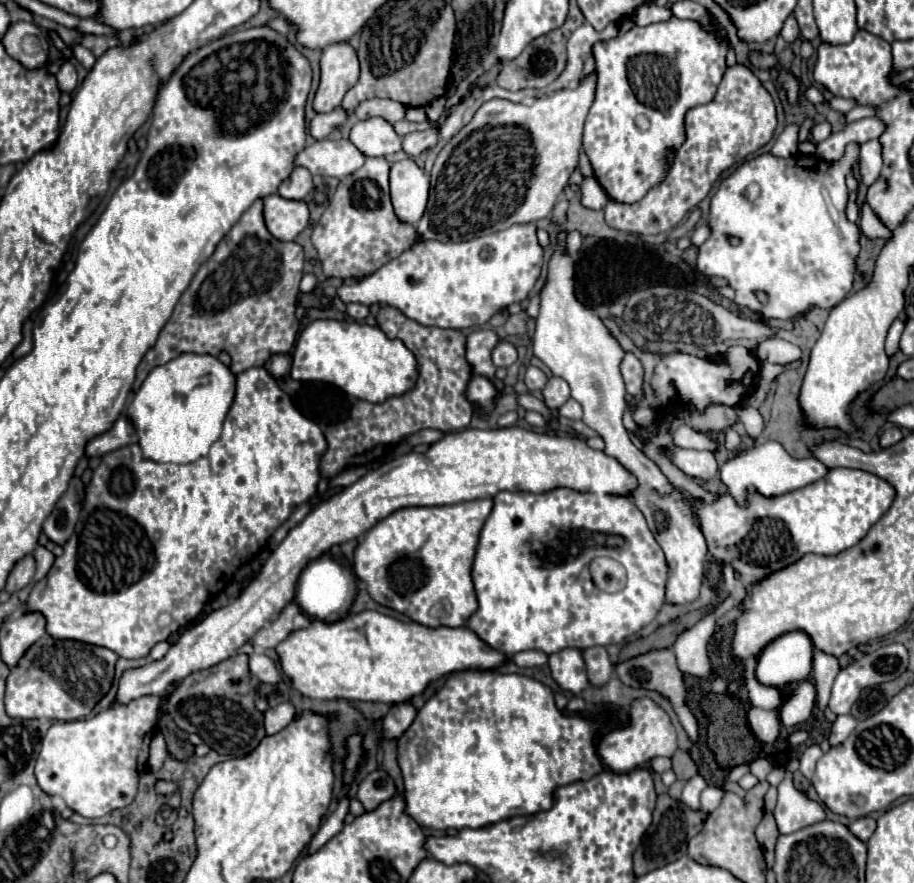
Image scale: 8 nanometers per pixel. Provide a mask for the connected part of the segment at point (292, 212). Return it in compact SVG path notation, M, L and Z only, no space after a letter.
M279 194L263 198L265 224L277 240L293 240L309 224L309 208L301 200L283 200Z

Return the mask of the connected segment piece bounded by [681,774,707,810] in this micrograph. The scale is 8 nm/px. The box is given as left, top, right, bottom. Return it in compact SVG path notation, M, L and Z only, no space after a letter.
M693 776L691 780L687 780L685 788L683 788L683 794L681 794L681 802L687 804L689 808L697 810L699 808L699 796L703 792L703 788L707 786L707 782L703 780L703 776Z

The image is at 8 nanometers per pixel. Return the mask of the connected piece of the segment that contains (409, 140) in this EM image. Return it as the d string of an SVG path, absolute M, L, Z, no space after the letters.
M429 128L423 132L411 132L403 136L403 150L411 156L419 156L421 152L433 148L439 142L439 128Z

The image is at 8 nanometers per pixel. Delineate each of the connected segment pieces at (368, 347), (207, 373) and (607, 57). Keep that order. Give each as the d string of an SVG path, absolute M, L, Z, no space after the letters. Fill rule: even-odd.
M315 320L301 332L297 340L291 378L335 384L353 398L381 404L387 398L403 396L415 388L419 378L419 364L415 354L401 340L387 338L379 326Z
M181 354L175 360L157 366L149 372L143 386L135 392L131 406L127 408L127 416L133 420L135 430L139 432L139 446L143 456L155 462L173 462L173 464L189 464L197 458L205 456L211 444L219 438L223 420L235 398L235 374L229 366L225 366L217 356L211 354Z
M711 12L707 14L711 20L709 30L703 28L697 20L671 18L667 22L657 22L649 26L633 26L629 32L593 46L597 90L593 106L585 120L583 148L589 156L595 178L609 194L609 198L631 204L641 200L651 186L659 184L665 178L669 166L665 158L667 150L677 148L685 140L685 112L693 106L713 100L727 68L725 56L729 50L729 36L725 28L717 22L717 18ZM637 116L645 116L649 120L647 130L639 130L639 126L635 124Z

